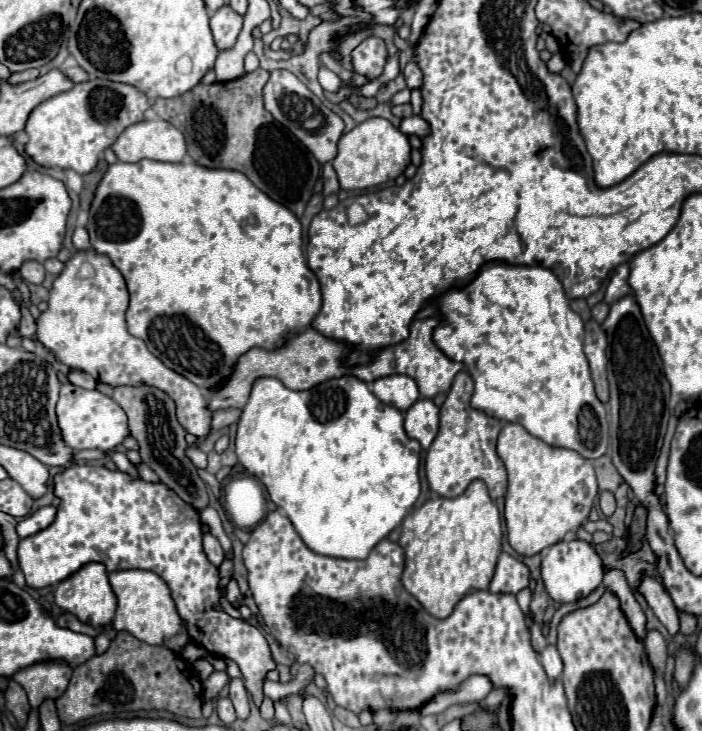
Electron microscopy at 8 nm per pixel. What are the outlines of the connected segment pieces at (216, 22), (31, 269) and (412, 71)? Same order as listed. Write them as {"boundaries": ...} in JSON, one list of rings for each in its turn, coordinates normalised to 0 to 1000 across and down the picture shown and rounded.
{"boundaries":[[[[318,7],[301,18],[298,34],[301,34],[309,67],[321,70],[335,62],[338,48],[343,45],[343,37],[346,37],[346,23],[335,18],[326,7]]],[[[36,357],[36,360],[27,365],[27,371],[30,371],[33,382],[36,382],[38,387],[47,387],[47,390],[58,390],[61,382],[64,382],[64,368],[61,368],[61,363],[53,360],[53,357]]],[[[588,83],[580,86],[580,92],[574,94],[574,103],[577,103],[580,119],[585,119],[585,122],[597,122],[597,119],[600,119],[600,114],[603,114],[603,103],[600,103],[597,92],[594,92]]]]}

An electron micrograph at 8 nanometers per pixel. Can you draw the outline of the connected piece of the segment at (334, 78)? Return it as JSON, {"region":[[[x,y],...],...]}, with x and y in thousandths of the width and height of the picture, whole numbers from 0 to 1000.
{"region":[[[463,89],[454,92],[454,114],[463,124],[480,124],[489,114],[483,108],[483,103],[477,103],[474,97],[469,97]]]}

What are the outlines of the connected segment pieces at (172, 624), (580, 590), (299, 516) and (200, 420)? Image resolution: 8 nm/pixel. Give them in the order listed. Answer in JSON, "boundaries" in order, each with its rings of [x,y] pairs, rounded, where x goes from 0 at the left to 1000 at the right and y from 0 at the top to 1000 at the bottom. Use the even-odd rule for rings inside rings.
{"boundaries":[[[[187,778],[158,784],[155,795],[170,819],[167,841],[161,847],[161,863],[184,863],[187,869],[212,882],[232,882],[249,893],[266,882],[269,877],[266,852],[255,844],[244,808],[226,787],[221,787],[218,781]]],[[[816,737],[816,740],[796,740],[782,748],[782,754],[771,767],[771,784],[774,784],[774,798],[779,811],[793,825],[819,825],[830,817],[839,817],[856,800],[862,776],[842,743]]],[[[503,513],[466,518],[437,535],[415,535],[392,516],[360,524],[335,598],[340,633],[380,666],[386,685],[412,707],[432,743],[466,762],[520,765],[526,754],[571,718],[597,680],[600,609],[574,587],[574,565],[543,551],[526,527]]],[[[132,341],[110,343],[110,346],[104,346],[104,354],[98,354],[93,360],[93,371],[75,387],[75,395],[70,401],[70,423],[64,428],[58,428],[58,434],[53,439],[50,464],[56,464],[67,477],[73,477],[87,497],[98,499],[101,505],[113,505],[113,508],[127,510],[141,524],[152,524],[152,527],[198,527],[198,524],[209,524],[215,529],[226,529],[229,535],[235,535],[252,551],[252,576],[269,592],[283,598],[283,603],[278,606],[278,609],[283,609],[298,595],[298,579],[301,579],[301,562],[295,560],[292,535],[286,529],[281,529],[278,524],[272,524],[266,516],[261,516],[261,513],[249,510],[246,505],[235,502],[209,477],[209,472],[201,464],[192,464],[189,458],[184,458],[181,442],[178,442],[181,417],[184,417],[184,401],[181,401],[181,390],[178,390],[175,376],[170,373],[170,368],[150,349],[141,349]],[[118,360],[132,363],[135,379],[127,379],[127,382],[113,382],[110,379],[113,365]]]]}

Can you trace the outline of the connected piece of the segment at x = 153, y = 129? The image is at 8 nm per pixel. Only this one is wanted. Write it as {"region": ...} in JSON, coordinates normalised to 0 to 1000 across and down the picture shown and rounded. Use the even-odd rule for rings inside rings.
{"region":[[[204,163],[184,171],[158,204],[178,223],[195,223],[201,218],[255,223],[264,218],[264,187],[232,163]]]}

